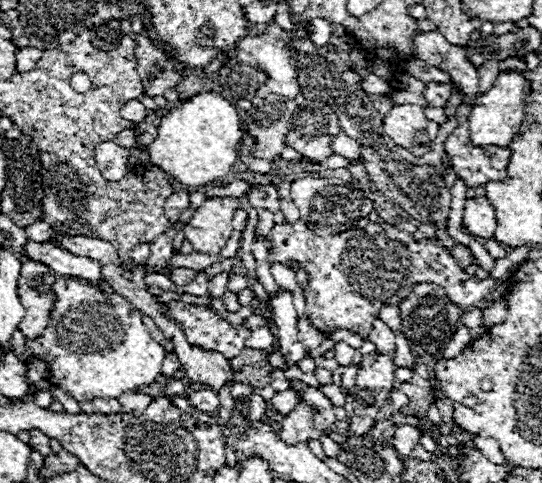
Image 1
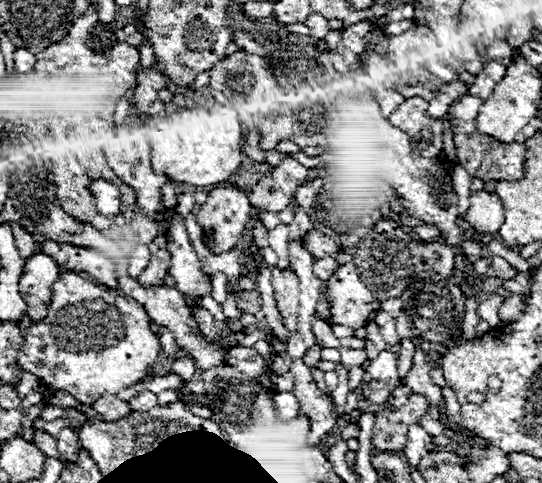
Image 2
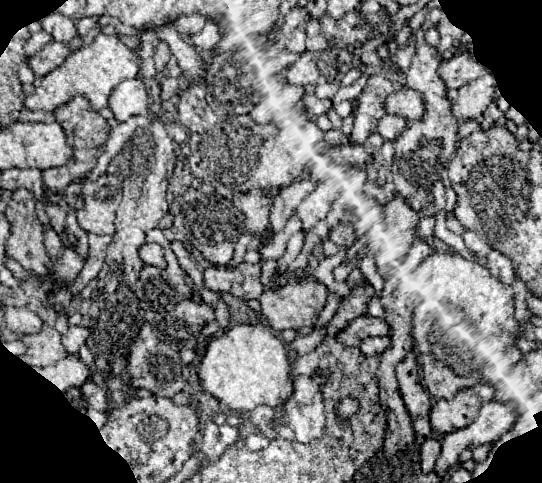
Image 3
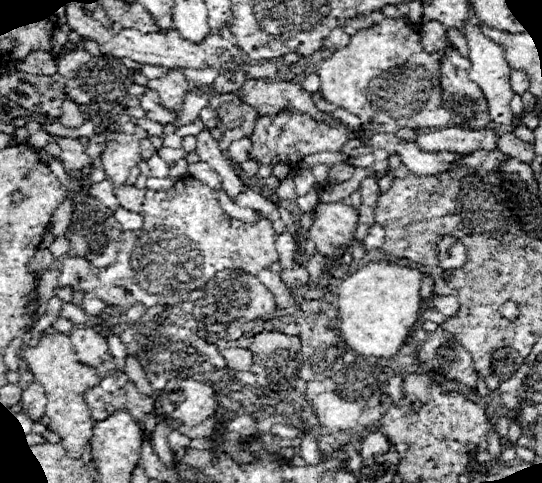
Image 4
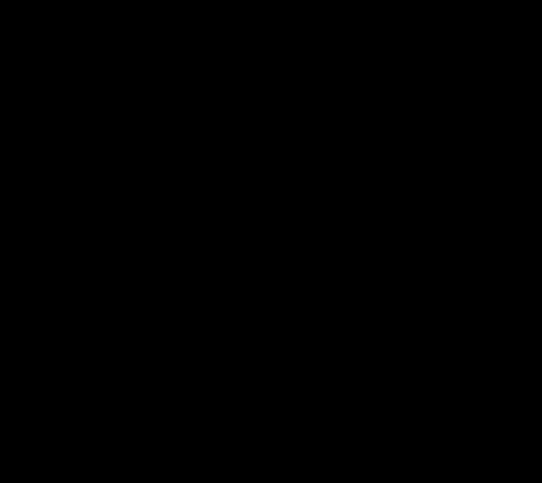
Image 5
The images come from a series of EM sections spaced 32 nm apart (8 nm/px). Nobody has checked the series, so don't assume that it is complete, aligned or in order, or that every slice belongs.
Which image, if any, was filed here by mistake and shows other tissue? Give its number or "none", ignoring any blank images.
none

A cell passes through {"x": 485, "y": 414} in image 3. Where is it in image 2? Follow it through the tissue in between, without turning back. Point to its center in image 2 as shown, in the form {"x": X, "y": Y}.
{"x": 9, "y": 306}

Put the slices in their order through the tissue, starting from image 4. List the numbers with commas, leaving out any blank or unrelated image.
4, 1, 3, 2

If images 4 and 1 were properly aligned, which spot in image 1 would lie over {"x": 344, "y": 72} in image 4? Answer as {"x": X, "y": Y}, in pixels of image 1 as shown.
{"x": 136, "y": 368}

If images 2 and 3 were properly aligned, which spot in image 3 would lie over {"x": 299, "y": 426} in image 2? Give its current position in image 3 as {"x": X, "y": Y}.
{"x": 401, "y": 104}

